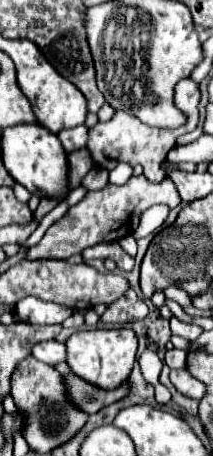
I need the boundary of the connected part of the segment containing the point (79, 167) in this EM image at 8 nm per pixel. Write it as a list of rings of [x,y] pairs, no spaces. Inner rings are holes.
[[[85,147],[69,153],[67,159],[69,159],[69,189],[73,189],[81,183],[81,179],[87,175],[87,171],[91,167],[95,167],[95,163],[91,159],[91,153]]]

